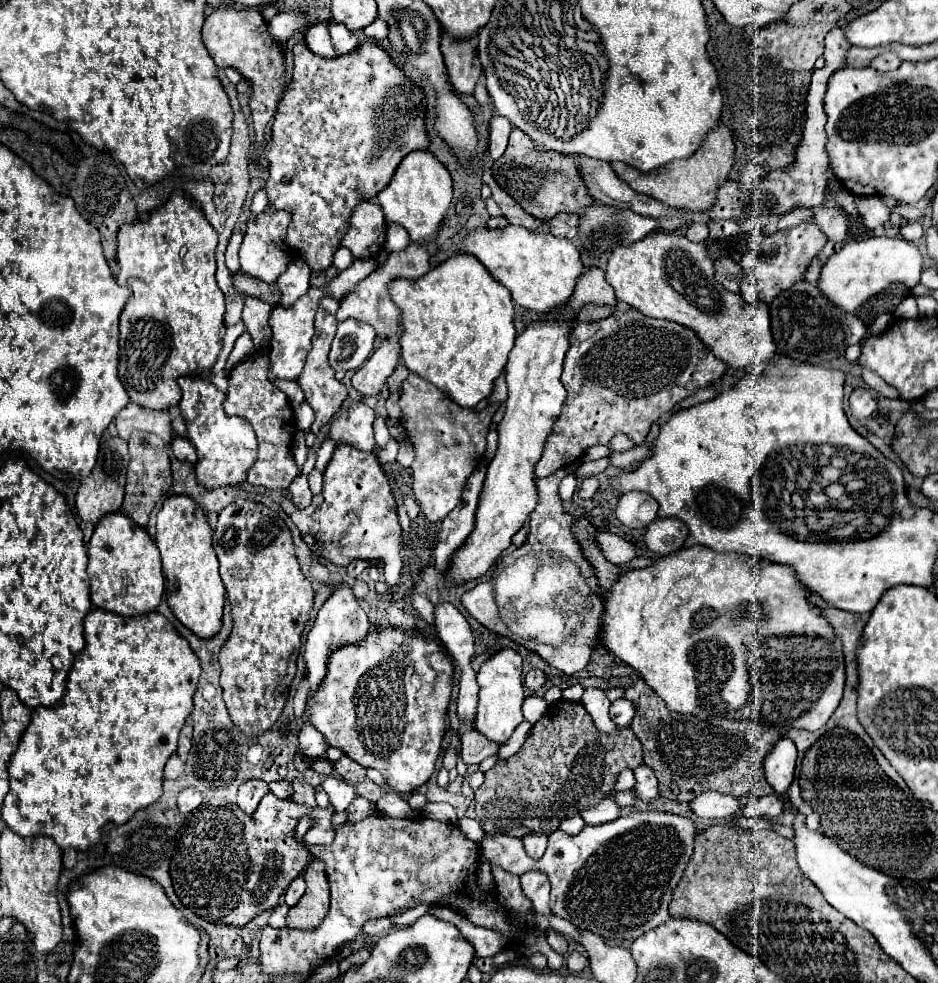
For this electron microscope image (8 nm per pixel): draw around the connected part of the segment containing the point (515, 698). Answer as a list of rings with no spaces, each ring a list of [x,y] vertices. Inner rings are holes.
[[[502,649],[482,663],[476,679],[480,685],[480,701],[478,701],[474,727],[482,735],[486,735],[490,741],[502,745],[510,739],[514,729],[524,721],[522,703],[526,695],[524,695],[524,683],[522,683],[522,657],[512,649]]]

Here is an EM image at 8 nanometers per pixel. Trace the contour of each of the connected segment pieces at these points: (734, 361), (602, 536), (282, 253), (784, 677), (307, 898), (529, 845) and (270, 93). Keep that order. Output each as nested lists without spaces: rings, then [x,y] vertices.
[[[656,231],[632,245],[616,245],[606,263],[606,281],[614,287],[616,299],[638,309],[646,317],[668,319],[692,329],[706,349],[724,361],[728,367],[740,369],[754,363],[764,363],[774,359],[776,345],[770,333],[770,313],[766,303],[746,303],[738,293],[728,293],[716,279],[712,267],[712,255],[708,253],[706,243],[692,243],[682,233],[664,233]]]
[[[596,531],[596,543],[600,545],[604,557],[614,565],[626,565],[630,559],[636,557],[636,551],[628,541],[608,531]]]
[[[264,211],[258,219],[248,219],[248,229],[244,235],[244,243],[240,247],[242,273],[252,275],[266,283],[274,283],[280,277],[280,273],[284,273],[288,261],[292,261],[292,255],[284,245],[284,233],[288,229],[290,219],[292,219],[292,211],[278,211],[278,213]]]
[[[700,545],[694,547],[682,547],[676,553],[658,557],[650,567],[644,569],[632,569],[624,571],[616,585],[606,591],[604,595],[604,613],[600,619],[600,643],[622,663],[636,669],[642,679],[650,685],[650,689],[666,701],[668,709],[676,713],[688,713],[696,715],[702,721],[708,721],[710,725],[728,729],[728,731],[746,731],[746,729],[774,729],[784,731],[786,727],[796,727],[804,731],[816,731],[820,729],[836,711],[842,693],[844,693],[844,655],[842,655],[842,643],[834,635],[832,627],[816,607],[808,603],[806,591],[796,579],[796,573],[792,567],[764,561],[750,555],[738,555],[738,553],[716,553],[712,549],[704,549]]]
[[[314,859],[304,871],[304,879],[306,879],[306,893],[294,907],[290,907],[286,923],[292,929],[308,931],[318,927],[328,913],[330,889],[324,873],[324,863],[320,859]]]
[[[530,833],[530,835],[526,835],[522,839],[526,853],[532,859],[540,859],[544,855],[544,851],[546,851],[546,839],[548,839],[548,835],[544,835],[544,833],[534,833],[534,835]]]
[[[216,7],[204,21],[202,41],[210,57],[218,67],[234,67],[250,83],[250,109],[254,123],[254,149],[260,149],[265,141],[265,129],[282,95],[288,91],[290,81],[286,79],[286,59],[278,41],[268,33],[268,25],[258,9],[234,9],[234,7]]]

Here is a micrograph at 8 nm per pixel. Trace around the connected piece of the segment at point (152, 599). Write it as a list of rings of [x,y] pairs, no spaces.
[[[120,511],[108,513],[96,523],[88,543],[88,575],[92,605],[118,615],[156,611],[164,593],[160,551],[154,539],[144,527],[136,525]]]

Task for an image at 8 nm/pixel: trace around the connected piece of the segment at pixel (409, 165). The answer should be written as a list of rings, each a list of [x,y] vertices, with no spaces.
[[[412,151],[398,165],[390,185],[378,195],[386,223],[402,225],[412,241],[432,241],[430,255],[436,255],[436,231],[448,213],[452,201],[452,177],[448,169],[430,151]]]

